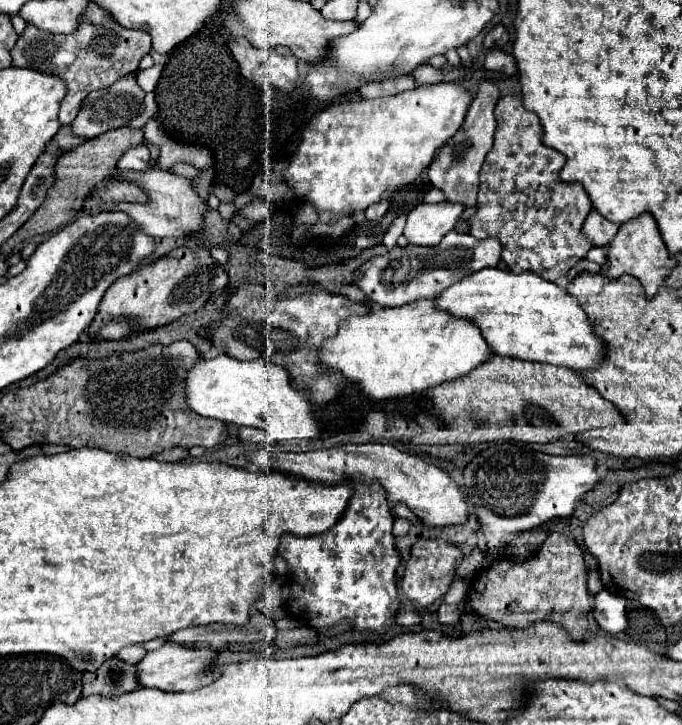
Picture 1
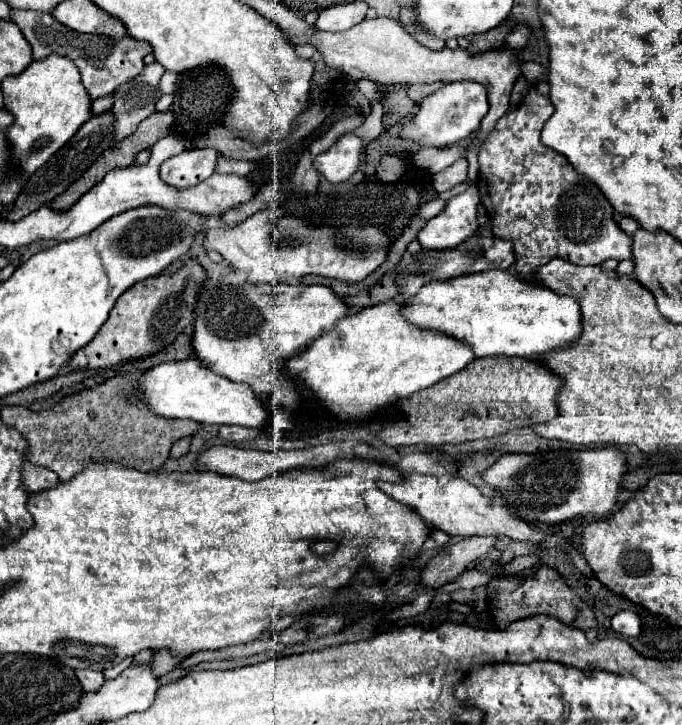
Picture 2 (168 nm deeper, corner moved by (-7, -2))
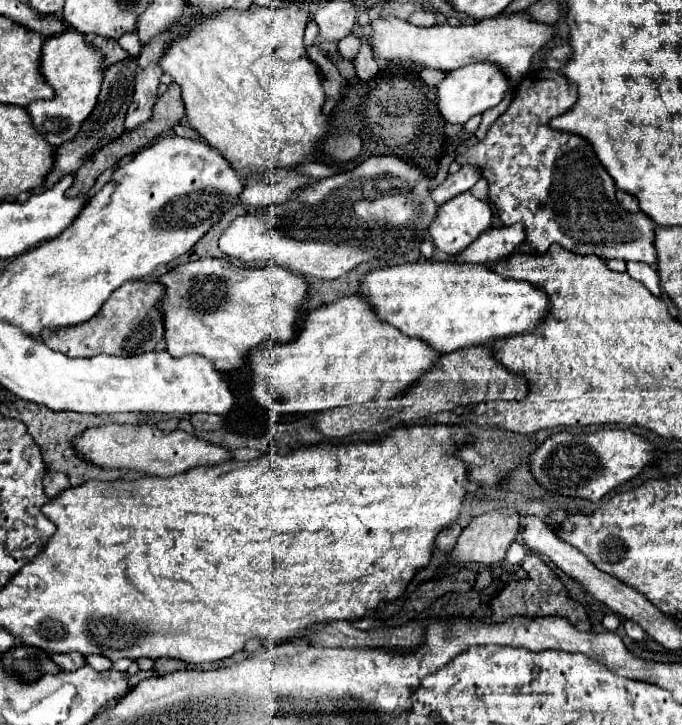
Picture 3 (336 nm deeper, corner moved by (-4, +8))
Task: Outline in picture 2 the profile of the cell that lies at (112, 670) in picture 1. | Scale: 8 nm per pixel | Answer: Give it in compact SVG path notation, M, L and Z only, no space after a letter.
M85 668L85 670L75 670L75 676L79 678L81 686L85 692L95 692L95 688L99 688L103 684L103 674L101 672L95 672L91 668Z

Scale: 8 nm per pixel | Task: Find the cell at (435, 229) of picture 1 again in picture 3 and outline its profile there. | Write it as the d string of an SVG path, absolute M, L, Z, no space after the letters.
M462 192L458 196L454 196L452 200L444 202L438 212L436 212L436 218L432 220L430 228L428 228L428 236L432 238L434 246L448 254L448 256L456 256L460 254L468 244L472 244L480 232L488 230L490 228L490 222L492 222L492 210L488 206L488 202L482 202L478 198L474 198L470 192Z

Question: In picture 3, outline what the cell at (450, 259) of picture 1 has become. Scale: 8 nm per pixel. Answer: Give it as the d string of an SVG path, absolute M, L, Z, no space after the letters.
M502 226L482 232L464 252L460 252L454 262L480 262L494 264L510 256L518 244L524 242L524 226Z

